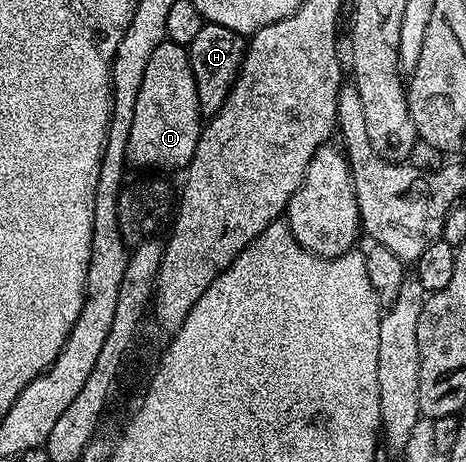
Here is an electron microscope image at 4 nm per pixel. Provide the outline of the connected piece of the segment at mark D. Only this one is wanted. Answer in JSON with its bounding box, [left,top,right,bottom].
[126,39,202,171]

